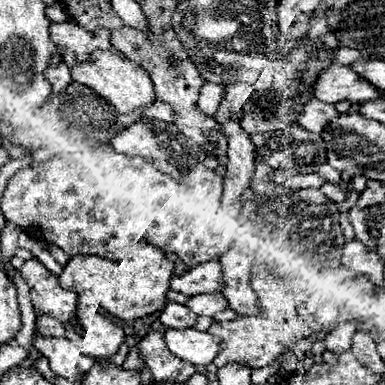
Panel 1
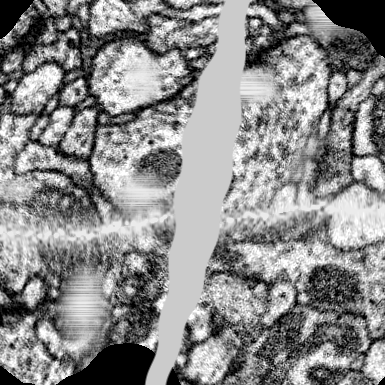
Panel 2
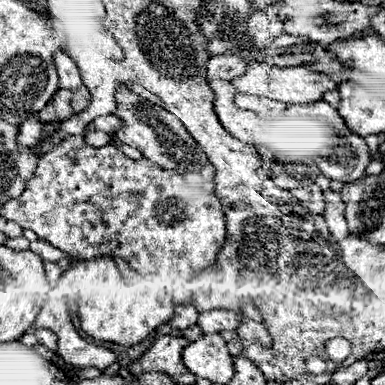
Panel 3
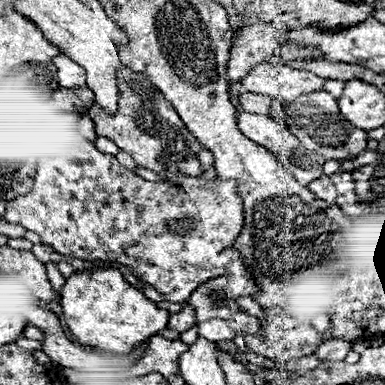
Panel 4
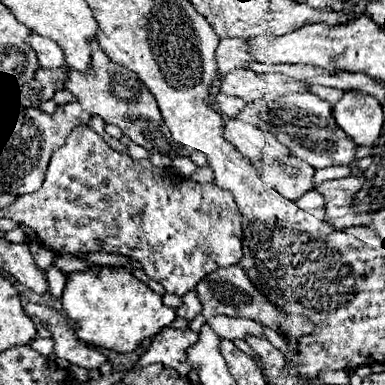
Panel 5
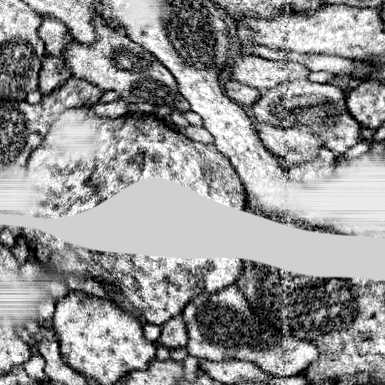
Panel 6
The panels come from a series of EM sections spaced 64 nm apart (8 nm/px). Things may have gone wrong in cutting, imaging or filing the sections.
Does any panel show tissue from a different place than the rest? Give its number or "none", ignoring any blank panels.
none

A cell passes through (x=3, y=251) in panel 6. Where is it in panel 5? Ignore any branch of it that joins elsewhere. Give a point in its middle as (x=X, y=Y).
(x=17, y=259)

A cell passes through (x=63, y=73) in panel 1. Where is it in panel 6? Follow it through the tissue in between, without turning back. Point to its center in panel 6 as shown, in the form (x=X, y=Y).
(x=56, y=36)

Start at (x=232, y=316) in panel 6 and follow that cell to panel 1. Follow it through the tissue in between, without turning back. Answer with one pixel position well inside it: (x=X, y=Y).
(x=207, y=279)

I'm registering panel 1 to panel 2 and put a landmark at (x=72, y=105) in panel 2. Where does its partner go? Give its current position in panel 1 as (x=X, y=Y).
(x=188, y=306)

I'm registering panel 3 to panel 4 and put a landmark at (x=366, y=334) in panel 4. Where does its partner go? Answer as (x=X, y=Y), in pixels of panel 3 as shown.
(x=383, y=361)

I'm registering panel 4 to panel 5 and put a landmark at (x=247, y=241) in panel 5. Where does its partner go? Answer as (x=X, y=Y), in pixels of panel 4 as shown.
(x=251, y=219)

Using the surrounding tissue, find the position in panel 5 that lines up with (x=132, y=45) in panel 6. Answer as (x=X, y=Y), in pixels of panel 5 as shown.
(x=119, y=65)

